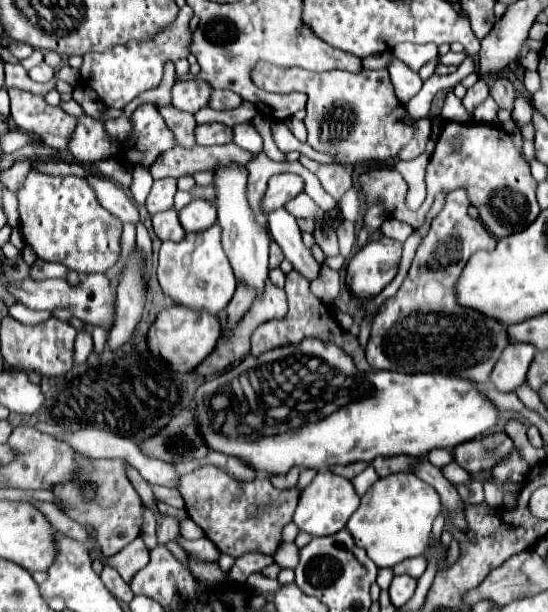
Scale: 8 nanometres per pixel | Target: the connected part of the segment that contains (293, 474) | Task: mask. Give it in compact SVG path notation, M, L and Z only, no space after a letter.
M292 468L292 470L290 470L288 474L284 474L284 476L270 476L270 482L272 482L276 488L286 490L286 488L296 486L296 482L298 482L298 474L300 474L300 468Z

